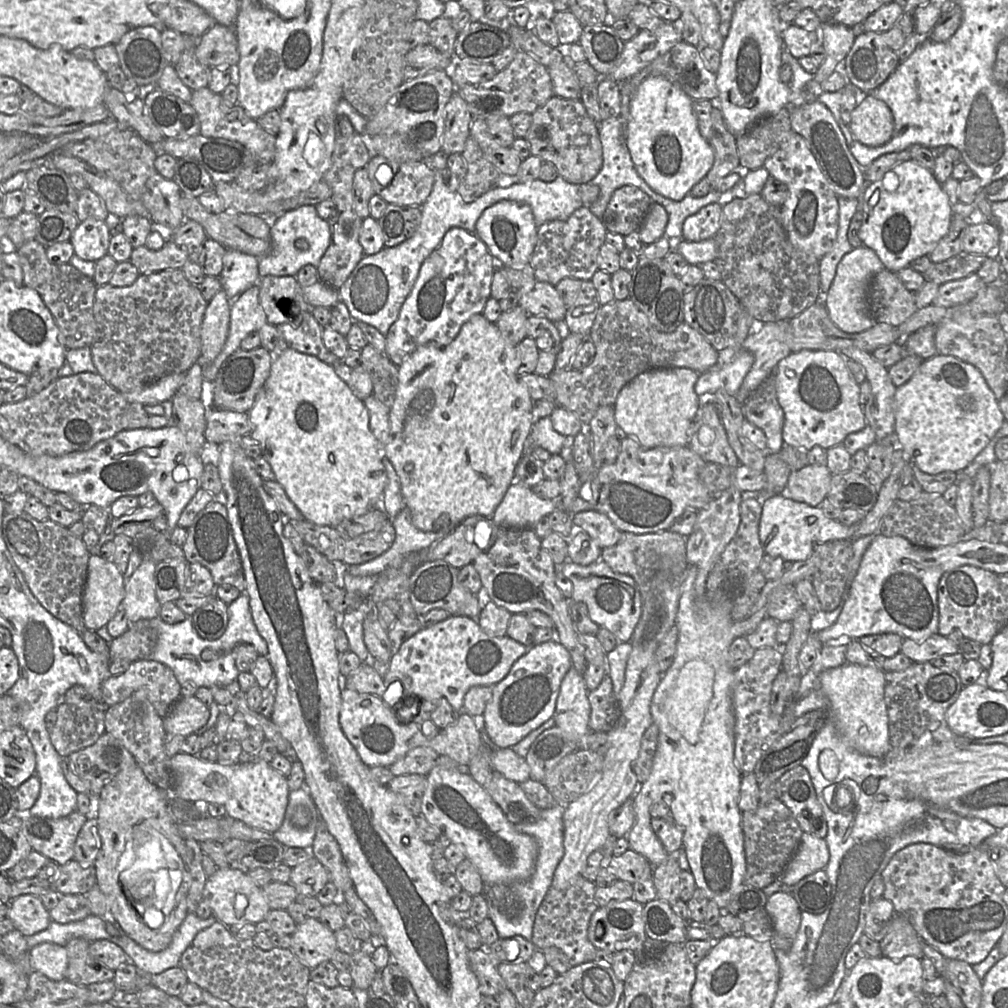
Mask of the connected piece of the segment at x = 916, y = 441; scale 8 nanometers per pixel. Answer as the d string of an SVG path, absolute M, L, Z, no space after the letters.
M935 355L934 357L924 360L913 376L895 391L895 442L902 449L909 461L913 461L917 467L929 475L940 474L945 471L960 472L966 468L973 459L986 447L986 445L995 436L1001 428L1004 417L1001 413L998 401L993 392L988 387L980 371L973 365L959 360L953 356Z

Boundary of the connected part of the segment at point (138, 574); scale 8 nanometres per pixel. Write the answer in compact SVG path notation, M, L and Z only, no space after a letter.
M143 560L125 583L121 609L125 611L130 624L159 616L161 604L156 597L154 582L156 566L157 563L152 560Z

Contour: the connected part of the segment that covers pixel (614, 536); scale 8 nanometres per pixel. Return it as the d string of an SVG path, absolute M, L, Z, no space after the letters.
M597 510L581 511L572 514L572 523L576 529L585 531L601 549L614 546L620 541L623 533L627 533L617 529L605 514Z

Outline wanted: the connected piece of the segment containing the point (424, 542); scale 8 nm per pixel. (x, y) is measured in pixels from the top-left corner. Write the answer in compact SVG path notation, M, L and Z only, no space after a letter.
M405 506L397 516L390 518L395 529L395 540L380 556L363 564L350 565L347 570L353 576L377 576L389 567L398 567L408 556L425 551L449 533L424 532L416 528L410 510Z

